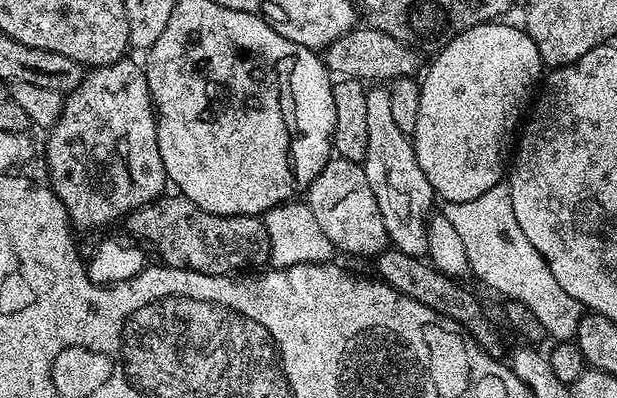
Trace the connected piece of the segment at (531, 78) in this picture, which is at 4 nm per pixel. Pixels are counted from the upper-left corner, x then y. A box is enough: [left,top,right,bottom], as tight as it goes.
[412,23,544,203]

